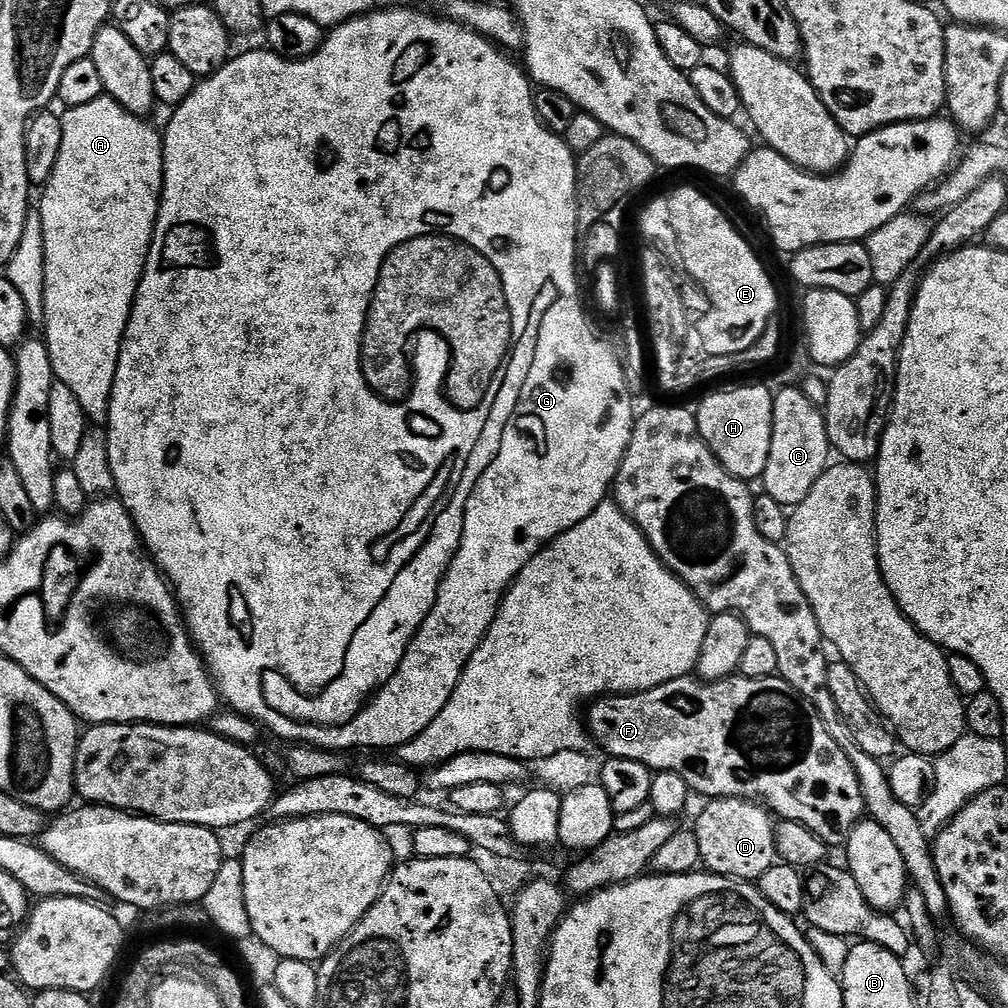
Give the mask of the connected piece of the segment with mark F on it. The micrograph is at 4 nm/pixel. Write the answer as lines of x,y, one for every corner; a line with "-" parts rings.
737,674
715,682
701,682
691,675
686,675
681,680
666,682
662,686
650,689
649,692
599,697
591,701
586,712
586,728
591,739
595,743
597,740
605,748
605,753
608,756
634,758
634,762
642,762
647,768
651,768
653,773
673,772
674,774
682,774
682,778
686,778
689,789
693,793
701,792
704,798
739,796
742,800
759,802
780,820
793,820
799,824
804,824
819,840
824,841
829,846
835,846
835,844
843,845
845,843
848,833
860,823
865,815
865,810
862,790
858,786
854,766
842,750
840,743
828,732
828,726
829,724
818,714
816,707
805,696
798,694
798,690
794,690
794,686
790,686
790,682
786,682
778,674
770,678
746,678

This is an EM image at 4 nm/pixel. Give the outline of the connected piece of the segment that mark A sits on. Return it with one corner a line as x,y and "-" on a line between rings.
102,95
94,102
86,102
86,106
69,108
63,113
62,150
58,154
58,162
54,166
54,174
44,185
44,192
38,209
42,220
42,238
45,246
45,282
44,282
44,317
42,321
42,339
48,346
52,375
57,381
65,383
80,403
87,419
92,422
107,421
110,410
110,394
114,386
114,374
120,357
120,343
124,340
124,331
132,313
132,303
136,300
136,291
148,261
148,251
152,245
152,235
156,229
156,215
160,209
160,193
164,190
164,146
159,131
155,132
147,123
147,119
130,114
121,108
116,100

